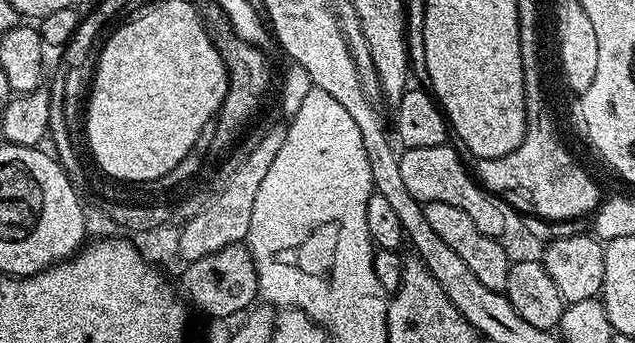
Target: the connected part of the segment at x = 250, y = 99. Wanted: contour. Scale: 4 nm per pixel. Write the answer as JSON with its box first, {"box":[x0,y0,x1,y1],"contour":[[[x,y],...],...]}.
{"box":[211,35,271,155],"contour":[[[233,35],[235,45],[218,45],[215,49],[217,55],[221,55],[223,66],[227,69],[227,94],[225,99],[217,107],[217,116],[213,124],[215,134],[211,144],[211,153],[217,155],[222,149],[227,149],[243,133],[243,128],[255,117],[263,96],[267,93],[267,84],[271,81],[271,73],[267,70],[267,61],[263,53],[255,45],[250,45],[250,40],[243,36],[237,41],[237,35]]]}

